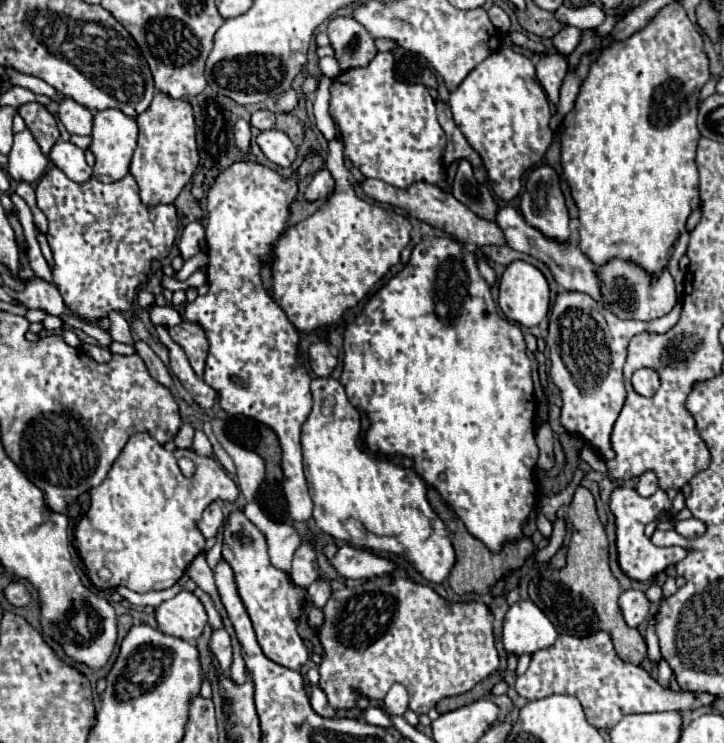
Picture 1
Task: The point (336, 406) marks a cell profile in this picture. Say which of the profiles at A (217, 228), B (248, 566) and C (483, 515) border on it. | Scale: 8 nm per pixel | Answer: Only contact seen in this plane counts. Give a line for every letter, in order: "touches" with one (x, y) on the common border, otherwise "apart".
A: touches (301, 448)
B: apart
C: touches (347, 397)

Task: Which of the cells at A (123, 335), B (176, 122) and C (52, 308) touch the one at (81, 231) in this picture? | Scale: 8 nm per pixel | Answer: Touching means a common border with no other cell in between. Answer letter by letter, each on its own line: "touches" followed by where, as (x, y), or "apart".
A: touches (116, 311)
B: touches (141, 198)
C: touches (62, 301)

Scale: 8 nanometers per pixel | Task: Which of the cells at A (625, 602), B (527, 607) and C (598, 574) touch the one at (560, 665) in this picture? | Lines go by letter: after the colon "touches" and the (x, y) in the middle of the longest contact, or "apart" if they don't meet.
A: apart
B: touches (546, 647)
C: touches (611, 641)

